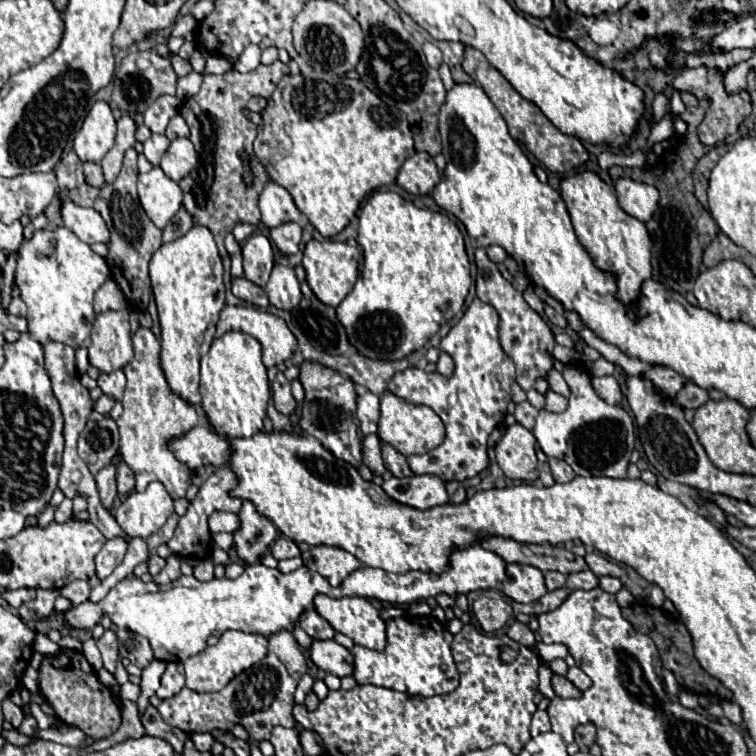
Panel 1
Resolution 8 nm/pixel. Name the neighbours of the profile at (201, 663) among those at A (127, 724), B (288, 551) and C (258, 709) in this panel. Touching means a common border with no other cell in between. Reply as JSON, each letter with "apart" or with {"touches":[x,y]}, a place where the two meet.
{"A":"apart","B":"apart","C":{"touches":[221,688]}}

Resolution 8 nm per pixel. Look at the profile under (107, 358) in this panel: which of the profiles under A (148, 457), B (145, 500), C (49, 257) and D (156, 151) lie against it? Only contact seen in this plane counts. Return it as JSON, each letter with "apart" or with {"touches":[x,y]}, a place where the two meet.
{"A":{"touches":[133,352]},"B":"apart","C":{"touches":[90,331]},"D":"apart"}

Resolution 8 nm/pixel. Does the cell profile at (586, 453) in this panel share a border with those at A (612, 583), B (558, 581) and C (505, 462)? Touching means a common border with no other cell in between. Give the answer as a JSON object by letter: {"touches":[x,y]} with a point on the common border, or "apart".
{"A":"apart","B":"apart","C":{"touches":[535,437]}}

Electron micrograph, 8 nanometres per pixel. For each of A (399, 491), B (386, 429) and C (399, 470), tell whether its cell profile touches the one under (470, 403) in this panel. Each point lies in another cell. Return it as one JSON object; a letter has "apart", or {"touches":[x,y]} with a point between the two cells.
{"A":{"touches":[431,473]},"B":{"touches":[432,410]},"C":{"touches":[408,465]}}

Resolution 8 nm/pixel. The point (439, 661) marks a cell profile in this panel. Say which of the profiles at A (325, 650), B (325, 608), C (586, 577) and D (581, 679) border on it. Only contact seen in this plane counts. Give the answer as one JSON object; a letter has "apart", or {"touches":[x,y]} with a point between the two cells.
{"A":{"touches":[353,661]},"B":{"touches":[375,649]},"C":"apart","D":"apart"}

